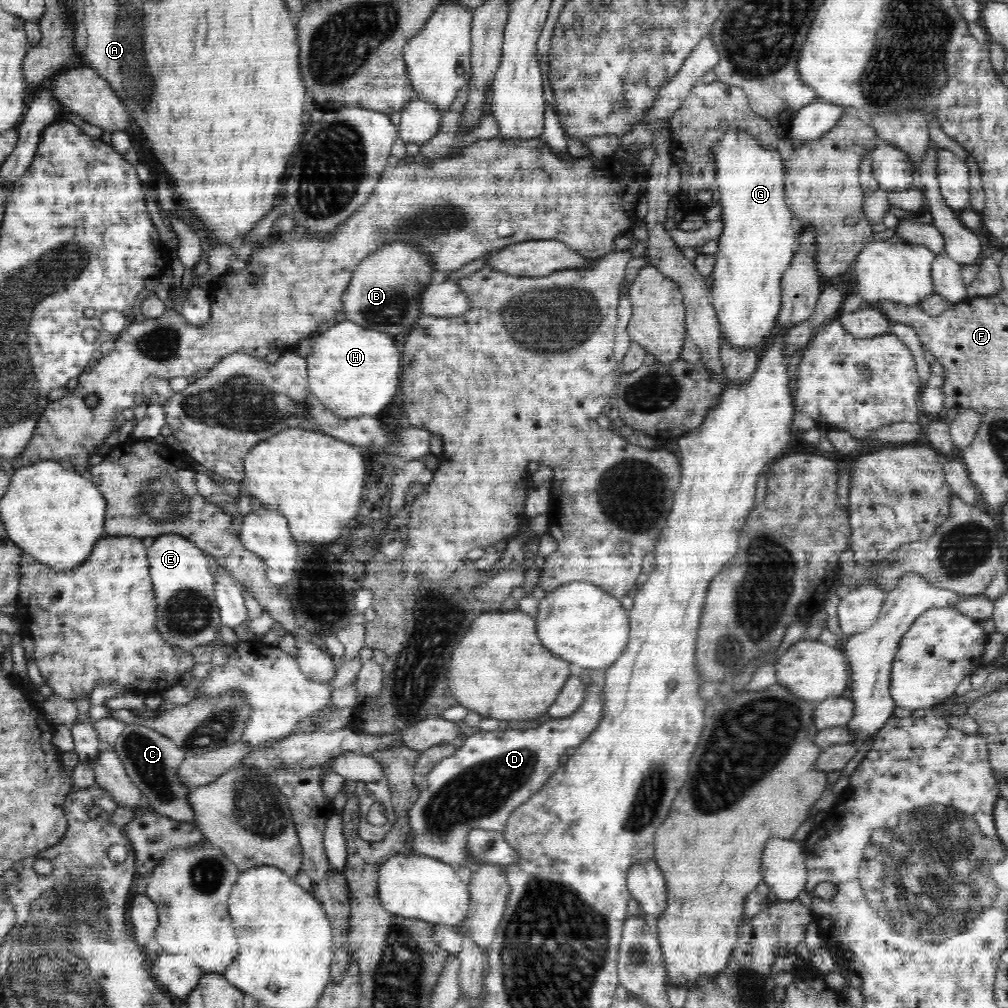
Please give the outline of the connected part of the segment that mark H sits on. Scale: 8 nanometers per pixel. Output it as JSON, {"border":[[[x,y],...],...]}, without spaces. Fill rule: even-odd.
{"border":[[[348,319],[332,324],[314,340],[311,352],[306,356],[309,387],[312,394],[336,416],[345,419],[370,415],[383,415],[398,399],[402,373],[399,340],[390,335],[364,328]]]}

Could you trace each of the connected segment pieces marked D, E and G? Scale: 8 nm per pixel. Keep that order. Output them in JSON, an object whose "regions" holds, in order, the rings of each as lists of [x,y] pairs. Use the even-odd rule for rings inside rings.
{"regions":[[[[584,670],[580,676],[586,685],[586,700],[581,708],[567,718],[551,719],[537,728],[508,729],[500,728],[486,731],[469,731],[463,745],[452,756],[440,760],[427,776],[426,786],[420,790],[419,798],[408,810],[408,825],[412,829],[412,851],[414,856],[432,856],[457,868],[474,868],[475,861],[468,857],[467,834],[475,828],[503,832],[510,815],[531,796],[534,796],[557,770],[560,756],[571,747],[579,747],[604,716],[603,687],[595,682]]],[[[168,533],[155,537],[155,541],[147,548],[147,559],[149,574],[155,591],[155,602],[157,603],[157,617],[154,620],[156,631],[169,646],[183,652],[192,653],[197,646],[201,649],[212,645],[219,636],[218,632],[223,624],[215,600],[215,578],[210,574],[210,566],[205,552],[188,540],[188,537]]],[[[729,131],[718,144],[714,144],[712,152],[717,167],[715,187],[720,192],[724,229],[718,238],[720,244],[711,273],[711,303],[716,311],[723,338],[742,350],[754,350],[757,347],[760,350],[762,344],[777,330],[776,322],[782,306],[782,274],[792,262],[802,227],[787,207],[784,190],[785,167],[776,149],[760,146],[752,135]]]]}

